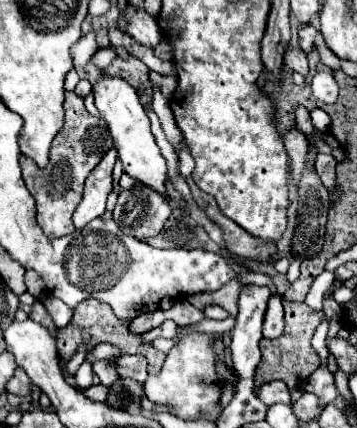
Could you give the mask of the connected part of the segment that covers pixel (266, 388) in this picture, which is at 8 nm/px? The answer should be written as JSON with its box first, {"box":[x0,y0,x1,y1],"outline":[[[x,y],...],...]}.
{"box":[257,382,291,406],"outline":[[[267,382],[259,388],[257,392],[259,400],[265,404],[265,406],[271,406],[271,404],[277,404],[277,402],[283,402],[283,404],[291,404],[291,398],[289,398],[289,388],[285,386],[285,382]]]}

